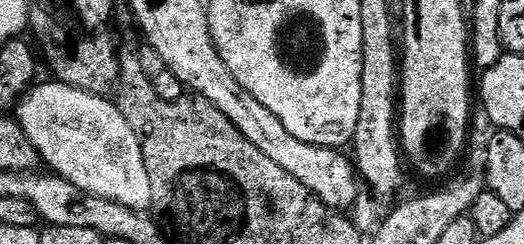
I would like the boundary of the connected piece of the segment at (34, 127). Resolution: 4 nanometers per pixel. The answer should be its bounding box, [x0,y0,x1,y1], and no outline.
[16,79,152,210]

